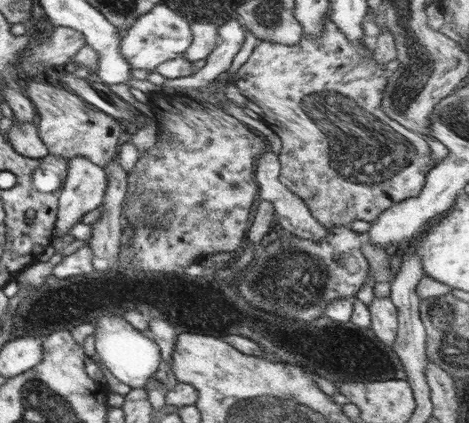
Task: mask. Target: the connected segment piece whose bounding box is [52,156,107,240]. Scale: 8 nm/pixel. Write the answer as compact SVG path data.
M74 156L68 158L68 170L66 178L61 184L60 196L58 200L57 219L53 229L53 239L64 238L72 230L75 224L82 223L82 216L97 210L104 200L106 192L106 170L101 166L90 162L87 158Z

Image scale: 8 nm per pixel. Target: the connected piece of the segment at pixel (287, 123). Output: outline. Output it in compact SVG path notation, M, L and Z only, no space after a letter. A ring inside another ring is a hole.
M330 12L325 17L325 32L322 38L314 40L310 34L302 34L300 42L294 46L261 40L248 60L231 77L233 86L236 86L246 99L262 108L264 112L262 120L282 141L282 149L278 155L280 165L282 165L280 181L290 192L305 201L313 217L317 218L317 221L326 228L347 227L356 219L371 222L379 213L393 204L418 196L426 182L426 174L422 172L430 172L436 164L436 160L432 158L428 141L421 134L412 132L384 114L382 110L383 91L389 85L385 80L386 69L372 56L368 57L366 44L362 44L362 48L356 48L348 40L346 34L332 23L329 14ZM310 74L316 80L316 84L320 84L318 88L328 88L328 90L310 90ZM318 92L338 92L346 98L356 100L356 104L362 96L360 108L374 114L398 134L406 136L405 140L412 142L412 148L416 150L418 160L416 162L412 160L412 166L406 168L408 174L394 174L394 178L382 184L364 186L366 188L364 194L368 198L368 206L364 204L364 208L362 208L362 184L346 182L340 174L336 174L336 169L330 166L330 158L328 158L330 146L328 146L326 134L320 132L320 127L312 122L308 114L302 110L302 104L306 104L302 100Z

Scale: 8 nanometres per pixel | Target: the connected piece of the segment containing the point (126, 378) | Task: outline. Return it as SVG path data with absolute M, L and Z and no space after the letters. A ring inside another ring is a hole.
M109 313L100 316L95 322L95 349L100 361L120 382L128 384L132 389L144 387L146 382L154 376L162 362L160 346L154 339L144 335L128 323L121 315Z

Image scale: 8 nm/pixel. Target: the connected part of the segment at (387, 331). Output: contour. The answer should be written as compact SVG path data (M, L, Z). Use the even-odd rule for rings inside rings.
M377 297L368 306L370 324L374 334L386 346L394 346L396 330L398 330L398 311L396 305L388 297Z

